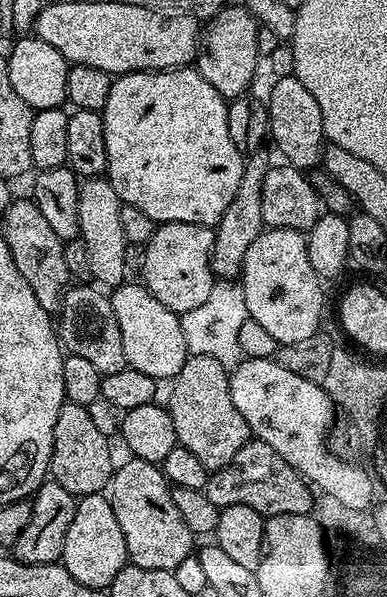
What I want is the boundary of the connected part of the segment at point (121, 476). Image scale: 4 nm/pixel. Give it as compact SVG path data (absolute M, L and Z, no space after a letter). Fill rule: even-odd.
M127 458L120 468L118 465L112 471L109 499L113 506L113 514L117 514L117 522L121 525L121 534L125 534L127 559L130 563L141 566L141 570L174 572L177 566L181 566L181 562L185 562L187 556L192 555L193 549L196 547L196 537L189 530L189 526L185 526L185 518L181 518L181 514L177 511L171 490L172 485L168 484L167 477L163 475L162 467L158 464Z

